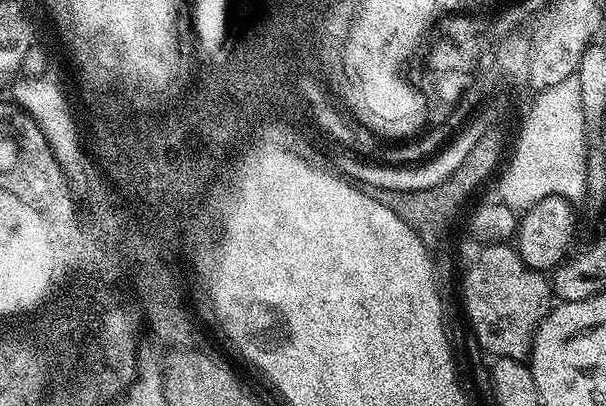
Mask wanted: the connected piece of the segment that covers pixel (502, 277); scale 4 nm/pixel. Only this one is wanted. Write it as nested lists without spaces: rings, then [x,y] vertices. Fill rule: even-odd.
[[[502,246],[483,254],[466,281],[461,307],[464,312],[467,310],[466,322],[478,346],[483,346],[491,357],[526,360],[535,343],[535,331],[553,306],[548,276],[525,265],[514,246]]]

